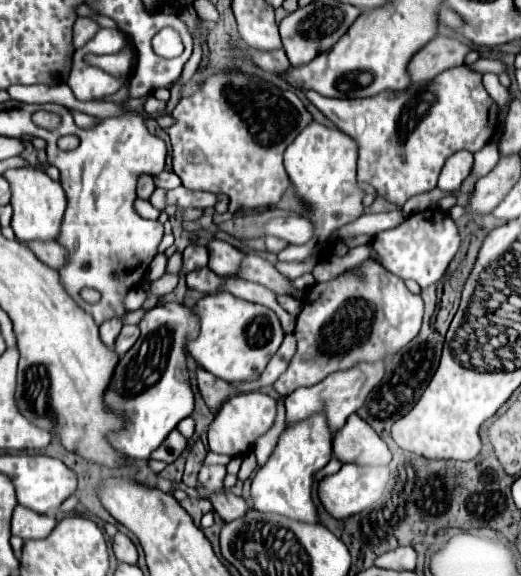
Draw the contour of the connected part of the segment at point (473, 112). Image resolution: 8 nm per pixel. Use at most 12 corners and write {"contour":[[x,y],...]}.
{"contour":[[482,74],[414,98],[306,96],[358,142],[358,182],[394,206],[498,122]]}

